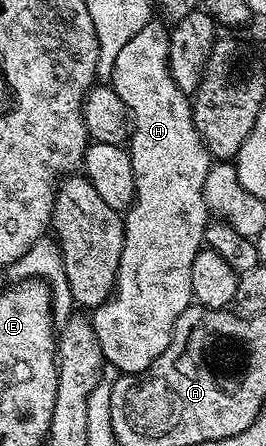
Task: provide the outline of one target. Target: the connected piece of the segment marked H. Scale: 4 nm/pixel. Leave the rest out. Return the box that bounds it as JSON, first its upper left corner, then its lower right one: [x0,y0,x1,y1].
[90,21,213,375]

